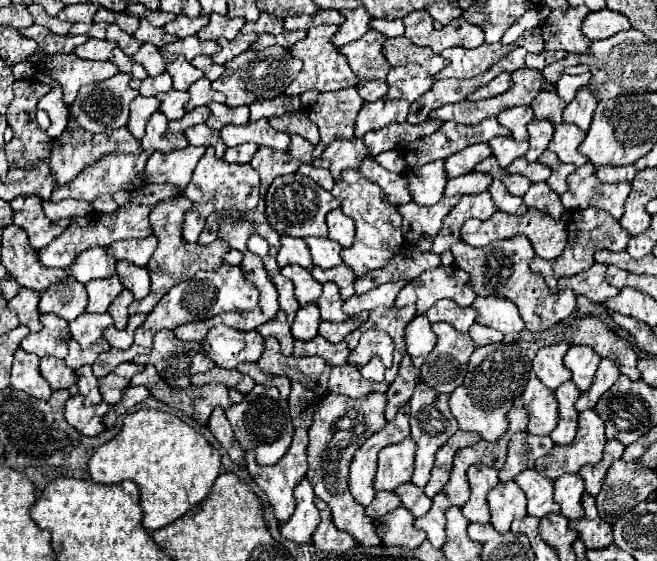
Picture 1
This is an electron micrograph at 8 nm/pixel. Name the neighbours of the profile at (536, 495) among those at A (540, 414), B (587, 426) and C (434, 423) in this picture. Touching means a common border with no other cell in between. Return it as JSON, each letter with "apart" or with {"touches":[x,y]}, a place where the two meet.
{"A":"apart","B":{"touches":[542,475]},"C":"apart"}

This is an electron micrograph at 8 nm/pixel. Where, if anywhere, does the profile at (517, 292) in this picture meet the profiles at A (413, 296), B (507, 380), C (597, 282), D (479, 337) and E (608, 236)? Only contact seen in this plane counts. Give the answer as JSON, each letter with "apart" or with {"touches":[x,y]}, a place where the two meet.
{"A":{"touches":[468,279]},"B":"apart","C":{"touches":[568,289]},"D":"apart","E":{"touches":[541,276]}}

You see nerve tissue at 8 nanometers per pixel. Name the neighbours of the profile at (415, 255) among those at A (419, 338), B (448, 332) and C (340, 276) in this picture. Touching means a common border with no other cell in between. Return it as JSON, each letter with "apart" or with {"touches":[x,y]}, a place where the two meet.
{"A":"apart","B":"apart","C":{"touches":[353,286]}}

